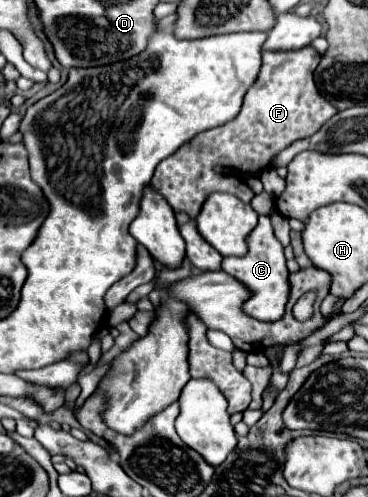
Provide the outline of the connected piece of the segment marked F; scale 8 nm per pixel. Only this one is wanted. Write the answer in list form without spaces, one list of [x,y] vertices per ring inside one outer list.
[[[303,47],[299,51],[265,51],[259,77],[247,91],[239,115],[223,127],[195,135],[195,139],[183,143],[183,147],[163,159],[155,169],[151,189],[163,195],[175,213],[187,213],[195,219],[203,201],[215,193],[215,187],[209,183],[213,167],[231,167],[253,175],[259,171],[265,173],[279,151],[301,137],[313,135],[337,113],[315,89],[313,71],[319,59],[321,55],[313,47]]]

